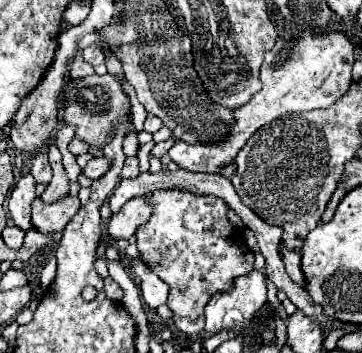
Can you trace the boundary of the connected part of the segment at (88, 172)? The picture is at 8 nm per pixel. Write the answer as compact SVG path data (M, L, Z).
M106 156L92 158L92 160L88 162L88 166L86 166L84 170L81 170L81 173L92 180L96 180L96 178L102 178L102 176L108 172L108 166L110 166L110 162L108 162Z

